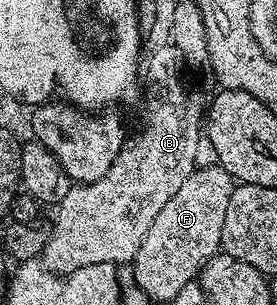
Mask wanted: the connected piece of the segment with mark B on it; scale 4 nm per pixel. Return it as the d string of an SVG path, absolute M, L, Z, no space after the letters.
M164 47L159 49L151 58L147 61L147 98L143 101L143 122L139 125L139 130L135 134L126 138L123 149L117 155L117 159L113 159L113 163L105 175L101 179L97 179L93 183L88 185L81 185L78 183L72 184L68 188L67 193L60 199L55 213L55 226L50 226L47 242L43 248L41 254L41 265L48 271L54 271L59 275L66 275L77 271L81 267L86 265L96 265L97 263L105 263L106 265L114 265L116 267L122 267L123 264L134 262L137 255L137 247L141 247L141 239L145 239L145 231L149 231L149 227L153 223L153 219L157 219L157 211L160 205L169 203L169 199L173 199L173 195L177 195L178 189L181 188L181 183L185 183L185 179L190 173L195 172L197 168L197 162L195 162L195 152L199 149L199 141L201 145L201 113L195 110L195 105L191 102L191 97L187 94L187 89L183 86L183 81L179 78L179 69L181 70L181 61L177 56L174 49L170 47Z

